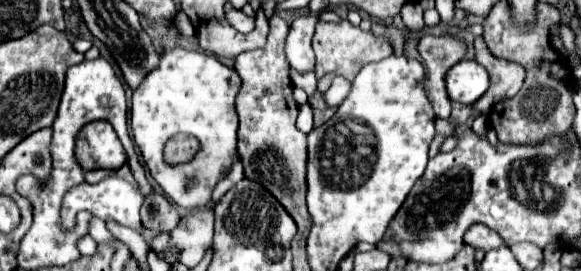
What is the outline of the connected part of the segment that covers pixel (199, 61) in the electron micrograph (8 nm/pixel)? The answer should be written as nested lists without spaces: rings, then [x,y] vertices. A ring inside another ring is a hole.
[[[171,22],[168,33],[162,37],[165,51],[160,54],[160,64],[152,72],[146,74],[142,84],[132,94],[132,134],[134,134],[134,142],[138,144],[138,148],[142,152],[144,162],[148,164],[152,178],[162,186],[166,196],[172,198],[172,202],[176,206],[180,206],[182,210],[196,212],[210,204],[216,184],[232,170],[232,164],[238,158],[238,150],[236,150],[238,114],[234,110],[234,98],[240,90],[240,76],[236,74],[234,68],[224,66],[210,54],[177,47],[177,39],[180,36],[174,22]],[[178,132],[196,136],[200,142],[200,150],[196,152],[196,156],[192,160],[170,166],[164,160],[162,150],[164,150],[164,144]]]

